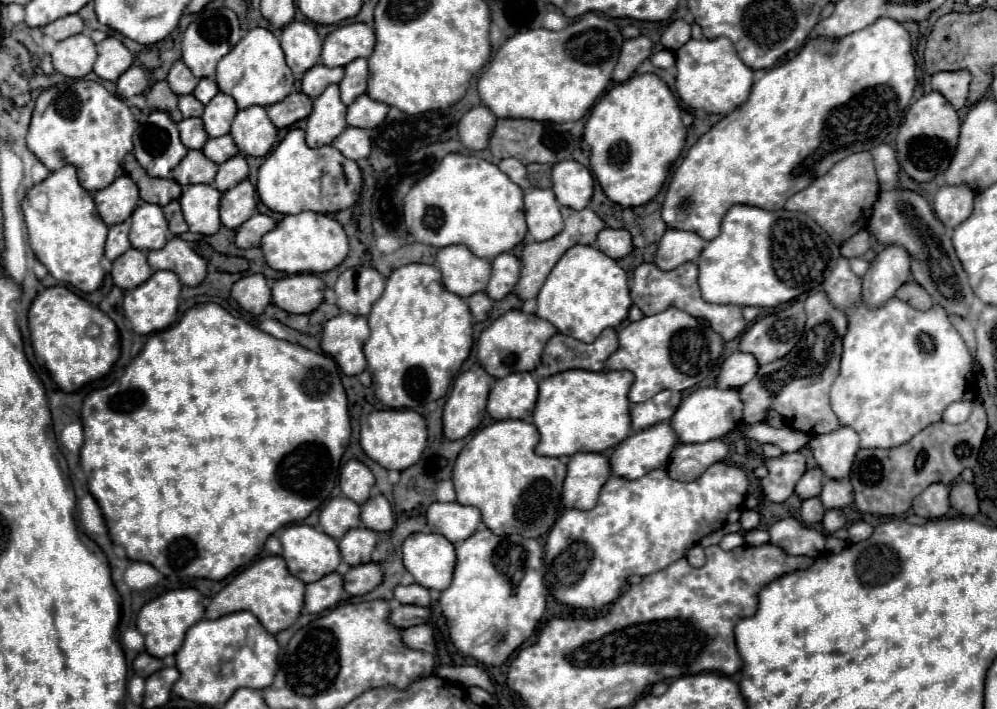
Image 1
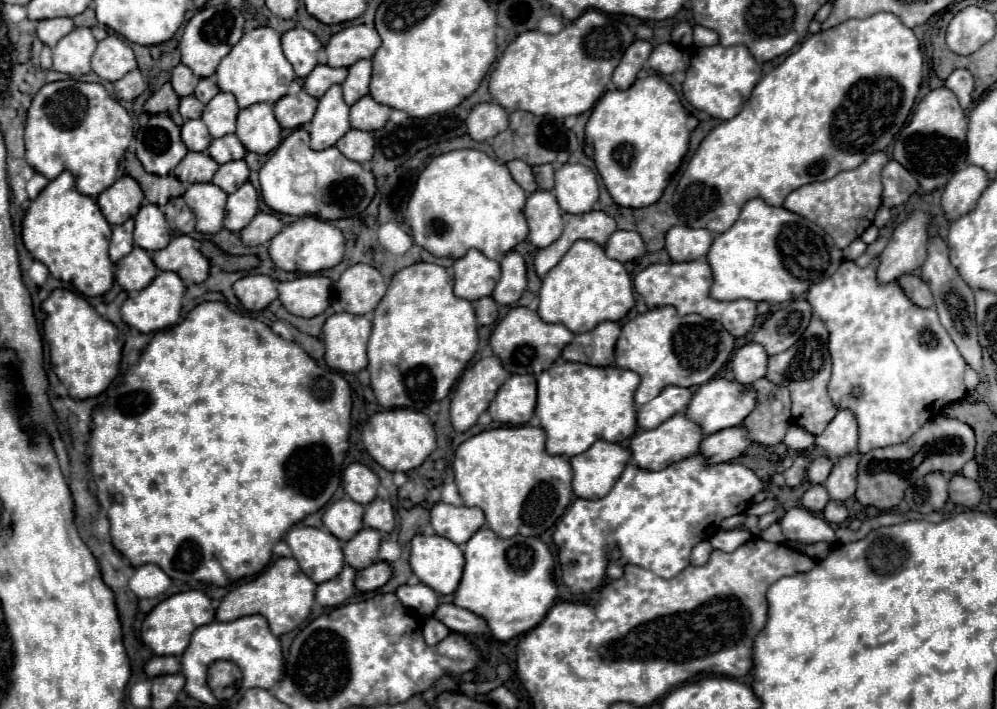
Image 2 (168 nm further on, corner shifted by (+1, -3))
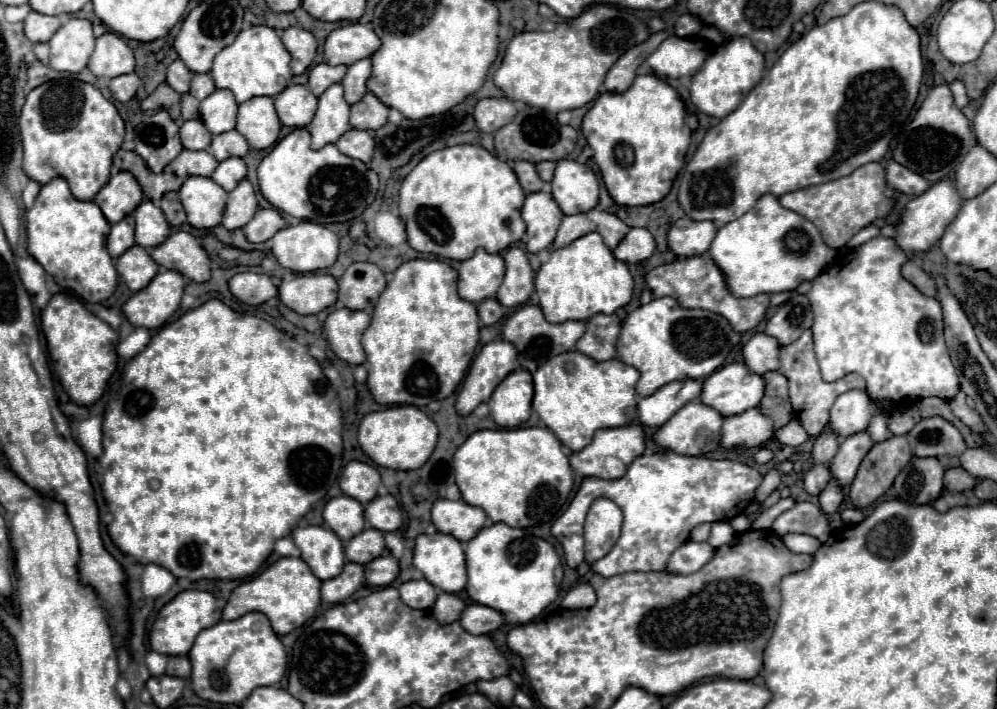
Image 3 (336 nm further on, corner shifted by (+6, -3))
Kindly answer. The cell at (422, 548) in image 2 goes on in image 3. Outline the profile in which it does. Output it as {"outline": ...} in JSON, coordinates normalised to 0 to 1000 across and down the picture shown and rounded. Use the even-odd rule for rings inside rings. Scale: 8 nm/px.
{"outline":[[[438,750],[434,756],[418,756],[414,795],[444,835],[458,838],[468,824],[464,770],[452,753]]]}

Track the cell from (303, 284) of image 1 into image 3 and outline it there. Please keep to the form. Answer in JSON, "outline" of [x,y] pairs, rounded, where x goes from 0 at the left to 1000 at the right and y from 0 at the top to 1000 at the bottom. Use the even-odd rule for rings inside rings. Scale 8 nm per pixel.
{"outline":[[[298,386],[280,401],[280,423],[298,443],[318,443],[336,429],[338,409],[338,395],[330,386]]]}

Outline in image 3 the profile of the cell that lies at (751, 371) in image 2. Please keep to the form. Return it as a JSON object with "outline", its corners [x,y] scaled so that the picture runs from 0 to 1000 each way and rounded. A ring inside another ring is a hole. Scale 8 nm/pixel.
{"outline":[[[759,468],[747,488],[745,488],[745,502],[747,513],[751,522],[759,528],[767,525],[779,525],[783,519],[781,496],[783,496],[783,482],[767,468]]]}

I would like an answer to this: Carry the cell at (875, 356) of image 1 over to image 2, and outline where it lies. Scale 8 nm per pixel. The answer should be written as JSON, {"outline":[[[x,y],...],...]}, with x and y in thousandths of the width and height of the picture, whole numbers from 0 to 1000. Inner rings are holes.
{"outline":[[[881,364],[869,378],[861,378],[857,370],[847,367],[832,392],[810,409],[810,426],[814,429],[816,443],[828,454],[832,468],[830,494],[835,502],[835,536],[830,542],[830,556],[841,578],[853,578],[857,584],[863,606],[863,640],[913,621],[925,598],[939,590],[951,570],[967,564],[971,556],[967,544],[969,511],[949,463],[943,457],[941,440],[937,434],[927,437],[915,429],[901,401],[883,403],[879,398],[879,375]],[[859,547],[863,547],[861,559],[855,556]]]}

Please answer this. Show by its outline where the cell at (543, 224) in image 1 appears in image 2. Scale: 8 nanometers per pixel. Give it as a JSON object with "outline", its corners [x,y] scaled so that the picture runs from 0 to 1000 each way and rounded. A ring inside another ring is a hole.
{"outline":[[[538,268],[536,274],[532,274],[528,282],[526,302],[532,322],[530,339],[536,347],[548,350],[564,330],[564,296],[554,271]]]}

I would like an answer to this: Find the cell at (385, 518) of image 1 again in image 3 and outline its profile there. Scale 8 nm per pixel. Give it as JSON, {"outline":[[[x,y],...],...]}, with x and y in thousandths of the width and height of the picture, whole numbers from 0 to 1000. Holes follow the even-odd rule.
{"outline":[[[386,697],[386,700],[378,700],[374,708],[366,714],[366,731],[374,745],[382,750],[394,750],[402,742],[404,722],[398,705],[392,697]]]}

